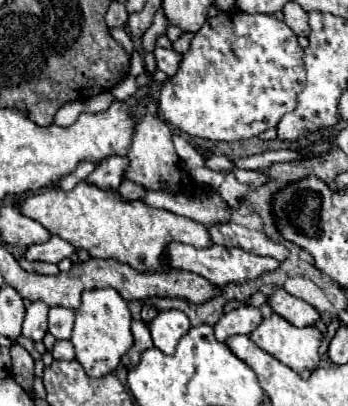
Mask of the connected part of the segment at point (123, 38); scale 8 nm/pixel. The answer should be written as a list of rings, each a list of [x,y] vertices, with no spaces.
[[[109,28],[109,34],[131,54],[133,52],[133,44],[131,44],[131,38],[129,38],[129,34],[123,30],[123,28]]]

